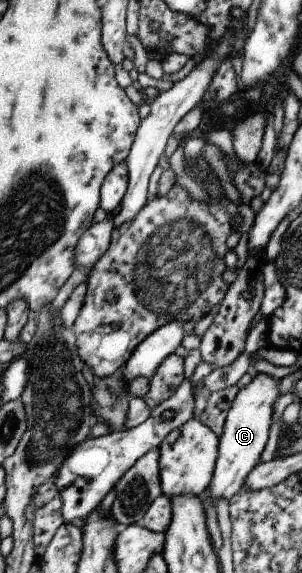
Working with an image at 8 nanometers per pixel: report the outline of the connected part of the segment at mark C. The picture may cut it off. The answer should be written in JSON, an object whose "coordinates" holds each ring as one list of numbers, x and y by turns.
{"coordinates":[[255,372,250,383,238,390,225,419,222,435,219,437,219,454,213,478,209,483,208,495,214,503,220,497,230,499,242,491,246,476,258,465,260,454,266,447,268,433,273,421,272,409,274,402,280,394,280,380,274,379,272,375]]}

